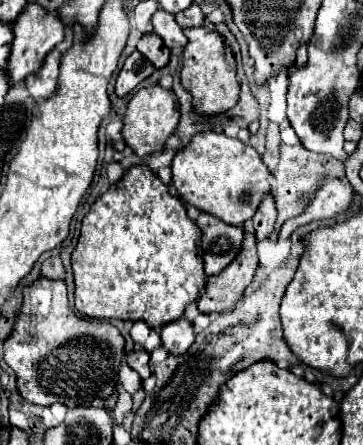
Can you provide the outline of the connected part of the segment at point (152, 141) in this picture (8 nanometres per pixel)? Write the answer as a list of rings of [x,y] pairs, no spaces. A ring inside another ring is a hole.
[[[150,85],[150,87],[138,89],[132,95],[132,99],[128,101],[128,107],[126,107],[122,139],[138,157],[158,153],[158,151],[164,149],[166,139],[174,133],[174,129],[178,125],[178,119],[180,119],[178,97],[172,91],[166,91],[160,85]]]

